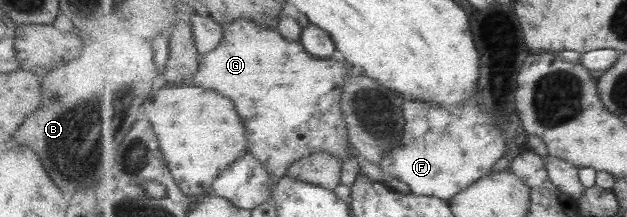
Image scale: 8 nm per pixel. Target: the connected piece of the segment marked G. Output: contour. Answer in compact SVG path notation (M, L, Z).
M242 18L225 27L225 37L218 50L206 56L201 55L200 70L190 82L208 90L216 90L236 102L238 114L242 114L242 122L246 122L246 128L250 130L249 152L266 165L272 187L282 180L294 163L314 153L328 151L341 160L348 154L357 154L351 146L348 123L340 106L345 80L347 76L353 76L356 70L348 60L318 58L310 54L301 41L290 42L278 30Z

